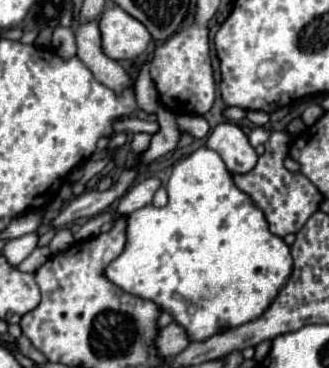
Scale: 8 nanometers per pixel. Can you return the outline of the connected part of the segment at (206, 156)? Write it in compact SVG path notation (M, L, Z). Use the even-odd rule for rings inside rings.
M207 147L197 149L173 167L167 193L169 203L163 209L145 205L127 215L125 249L107 265L105 277L125 293L157 303L185 329L189 341L207 341L217 333L259 317L291 275L289 245L269 231L263 211L251 201L251 197L247 197L247 193L237 189L223 159Z

